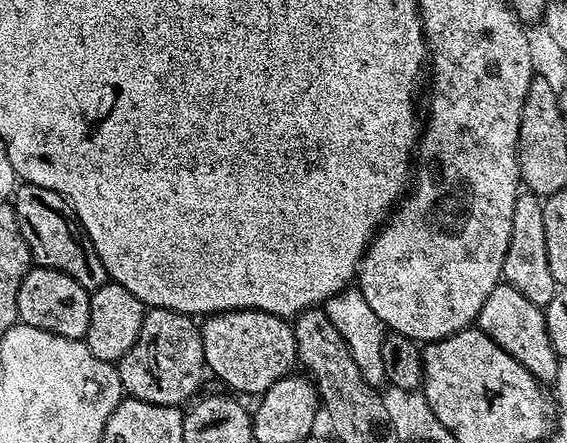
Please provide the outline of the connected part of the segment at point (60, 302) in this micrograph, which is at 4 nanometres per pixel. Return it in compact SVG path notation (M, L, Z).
M31 267L19 283L18 322L31 327L39 327L43 331L58 333L67 339L80 341L84 338L87 323L91 319L89 294L90 290L75 283L71 275L63 275L63 271Z

